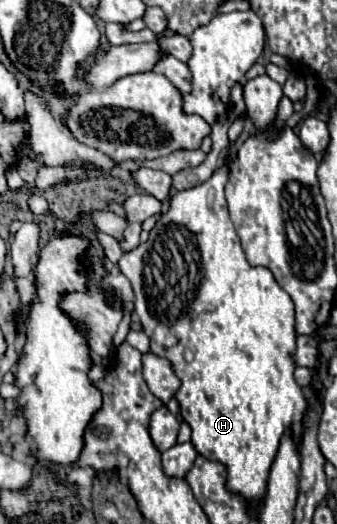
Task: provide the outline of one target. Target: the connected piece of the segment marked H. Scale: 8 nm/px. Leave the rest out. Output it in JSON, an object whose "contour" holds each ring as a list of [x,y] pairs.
{"contour":[[[223,166],[223,168],[215,170],[213,176],[207,182],[197,184],[197,186],[187,188],[187,190],[181,190],[181,192],[175,192],[171,196],[169,210],[157,220],[157,224],[149,232],[149,240],[145,244],[139,244],[131,252],[125,252],[119,258],[117,266],[129,278],[129,282],[133,284],[133,290],[135,290],[135,312],[141,318],[141,324],[143,324],[145,334],[151,336],[153,334],[153,328],[157,324],[167,324],[171,328],[171,332],[179,340],[179,344],[173,346],[173,348],[163,348],[163,346],[151,342],[151,354],[169,360],[175,376],[181,380],[181,388],[177,390],[175,398],[179,400],[183,420],[193,430],[193,436],[191,436],[193,446],[207,460],[217,460],[217,462],[221,462],[221,464],[227,466],[227,474],[229,474],[227,476],[227,488],[229,490],[241,494],[249,502],[261,502],[263,496],[265,496],[265,484],[267,484],[269,468],[271,468],[271,464],[275,460],[275,454],[277,454],[277,448],[279,448],[279,440],[281,440],[285,428],[291,428],[295,434],[303,432],[303,416],[305,416],[305,410],[307,410],[307,398],[305,398],[303,390],[299,388],[299,384],[293,378],[293,370],[295,370],[293,350],[295,350],[295,338],[297,338],[297,334],[295,334],[293,300],[277,284],[277,280],[275,280],[275,276],[273,276],[273,272],[269,268],[265,268],[265,266],[251,266],[247,262],[247,258],[245,258],[245,254],[241,250],[241,244],[239,244],[239,236],[237,236],[237,232],[233,228],[233,222],[231,222],[231,218],[227,214],[227,202],[225,202],[225,194],[223,194],[223,188],[227,184],[227,178],[229,178],[229,168]]]}

